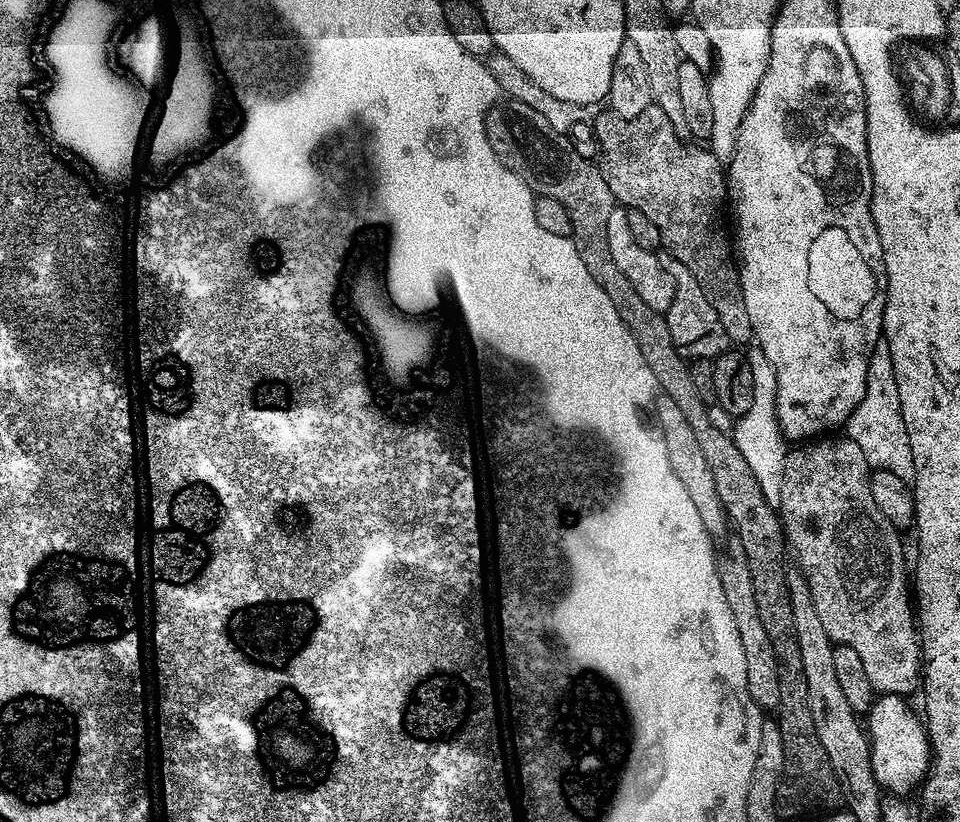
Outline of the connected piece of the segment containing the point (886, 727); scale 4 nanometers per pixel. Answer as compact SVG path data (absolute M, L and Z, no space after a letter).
M877 695L872 701L872 709L866 714L866 731L872 746L872 769L874 778L881 789L888 788L892 794L906 794L911 788L919 789L923 785L932 763L932 745L928 742L928 729L925 721L908 705L909 701L902 696Z

